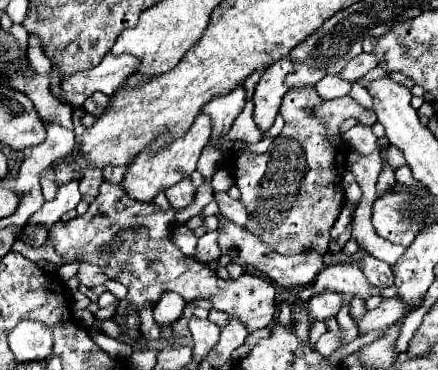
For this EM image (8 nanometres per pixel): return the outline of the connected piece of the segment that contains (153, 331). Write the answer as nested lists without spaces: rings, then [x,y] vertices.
[[[151,302],[151,309],[145,309],[145,313],[139,314],[140,331],[144,338],[148,340],[158,340],[161,334],[161,327],[153,318],[153,307],[155,304]]]

